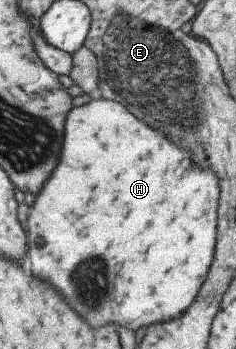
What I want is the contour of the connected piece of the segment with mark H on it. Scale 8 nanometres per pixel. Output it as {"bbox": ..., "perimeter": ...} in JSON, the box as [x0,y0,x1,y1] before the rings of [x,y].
{"bbox":[25,96,218,332],"perimeter":[[[98,96],[68,111],[65,116],[61,143],[63,143],[63,149],[61,149],[57,167],[41,185],[39,193],[35,195],[33,205],[25,213],[26,251],[29,255],[31,275],[37,281],[49,283],[65,299],[65,303],[91,327],[115,323],[135,332],[143,327],[148,328],[154,324],[164,324],[179,318],[196,298],[214,256],[216,209],[218,208],[218,179],[215,174],[211,170],[201,170],[198,166],[191,165],[187,159],[187,151],[173,147],[169,141],[165,141],[165,137],[157,135],[157,131],[153,133],[153,129],[149,129],[145,123],[135,121],[135,117],[120,103],[104,100]]]}

